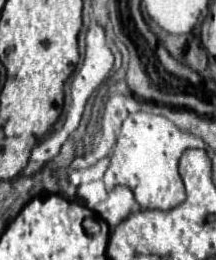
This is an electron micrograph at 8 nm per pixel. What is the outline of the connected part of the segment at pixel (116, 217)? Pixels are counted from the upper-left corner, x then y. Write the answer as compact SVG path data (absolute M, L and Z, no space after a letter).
M116 186L110 190L108 198L96 206L96 214L108 222L110 228L116 228L132 210L136 208L136 200L132 192L124 186Z

